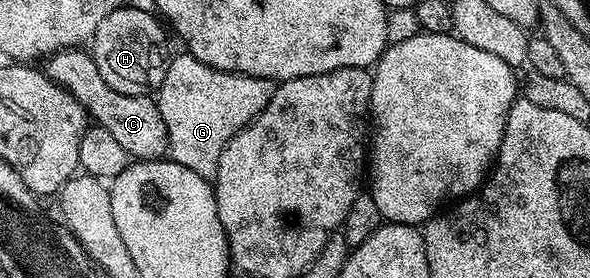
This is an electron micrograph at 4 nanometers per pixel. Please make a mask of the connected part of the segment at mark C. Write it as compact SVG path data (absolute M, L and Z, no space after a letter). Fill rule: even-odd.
M82 49L55 51L45 63L45 75L64 88L97 126L108 129L108 134L122 146L124 153L130 155L131 160L161 159L167 154L166 126L157 102L150 95L129 95L112 89L112 85L100 77L94 58Z

